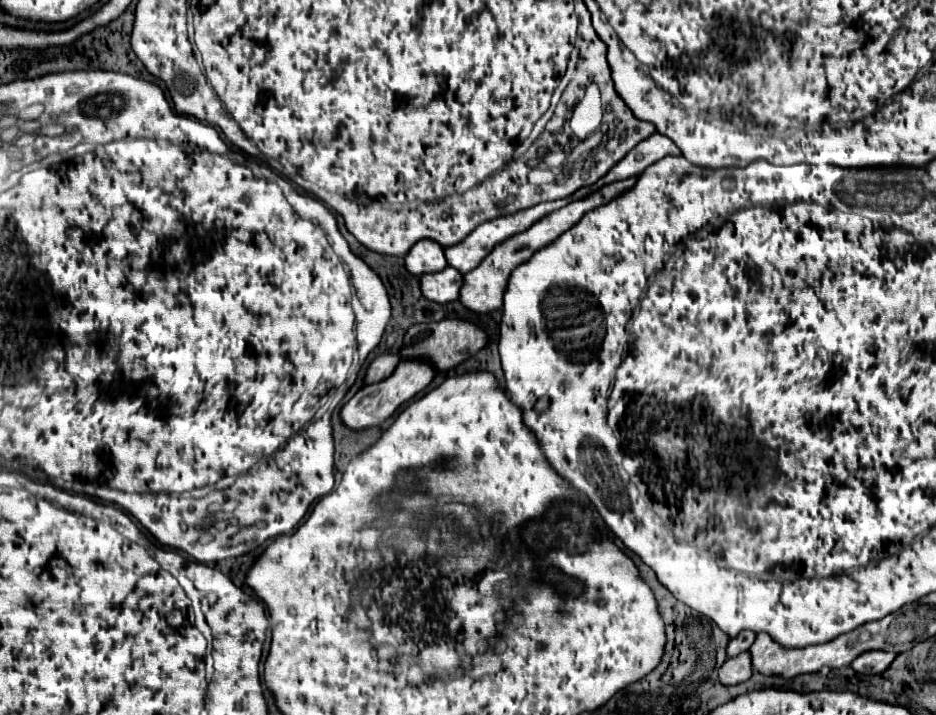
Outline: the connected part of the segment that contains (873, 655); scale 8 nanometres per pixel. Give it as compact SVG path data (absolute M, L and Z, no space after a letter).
M873 649L873 651L865 651L861 657L857 657L851 663L851 667L855 671L859 671L859 673L881 673L881 671L885 671L893 663L895 657L897 657L897 653Z

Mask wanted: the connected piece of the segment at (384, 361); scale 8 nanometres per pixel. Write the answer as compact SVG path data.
M383 353L379 355L367 369L367 375L365 375L365 383L371 385L371 383L379 383L383 379L387 379L393 369L397 367L397 363L401 361L401 357L397 353Z

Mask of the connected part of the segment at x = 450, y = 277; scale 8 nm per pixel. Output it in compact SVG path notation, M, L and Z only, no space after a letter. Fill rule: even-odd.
M445 267L443 271L421 277L423 295L437 303L451 303L459 299L461 287L463 287L463 273L459 273L455 267Z

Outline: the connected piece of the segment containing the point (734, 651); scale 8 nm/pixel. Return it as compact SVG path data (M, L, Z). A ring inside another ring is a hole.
M741 631L735 639L731 639L731 641L729 641L729 647L727 647L729 657L739 655L741 651L747 651L747 649L753 645L755 637L757 637L757 633L753 633L753 631Z

